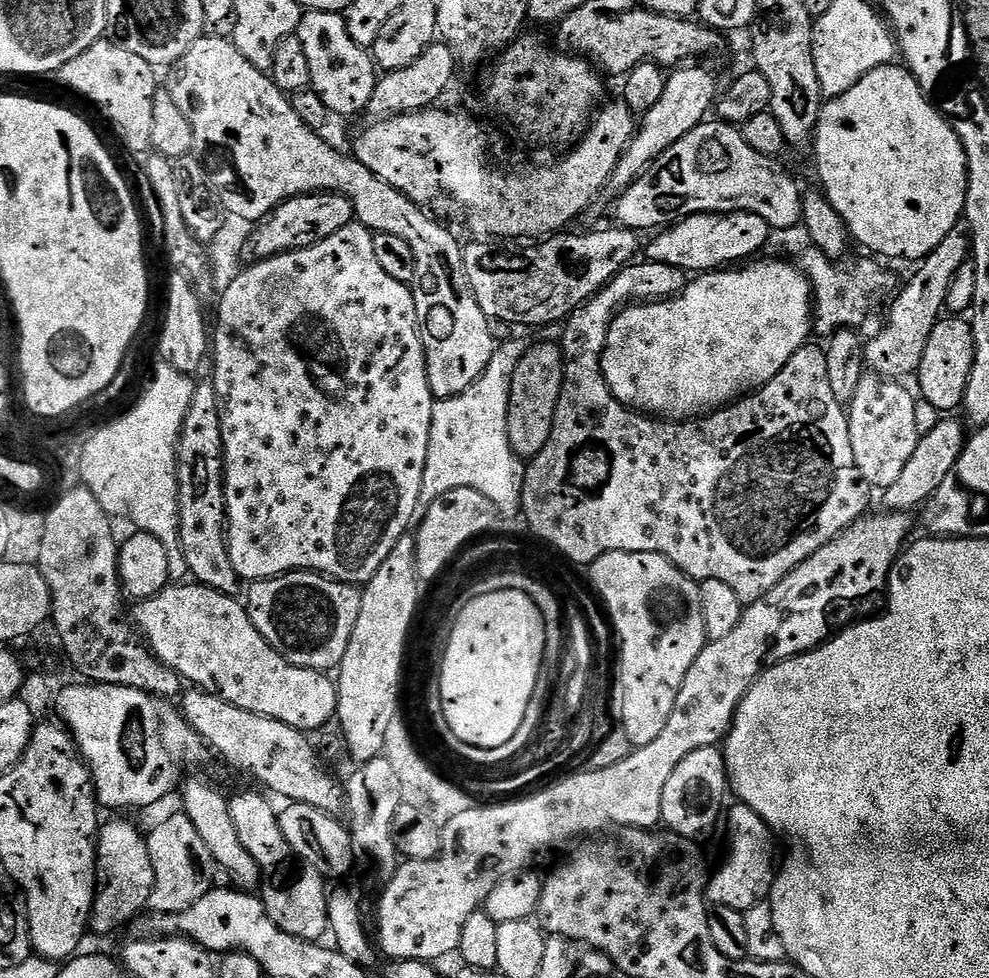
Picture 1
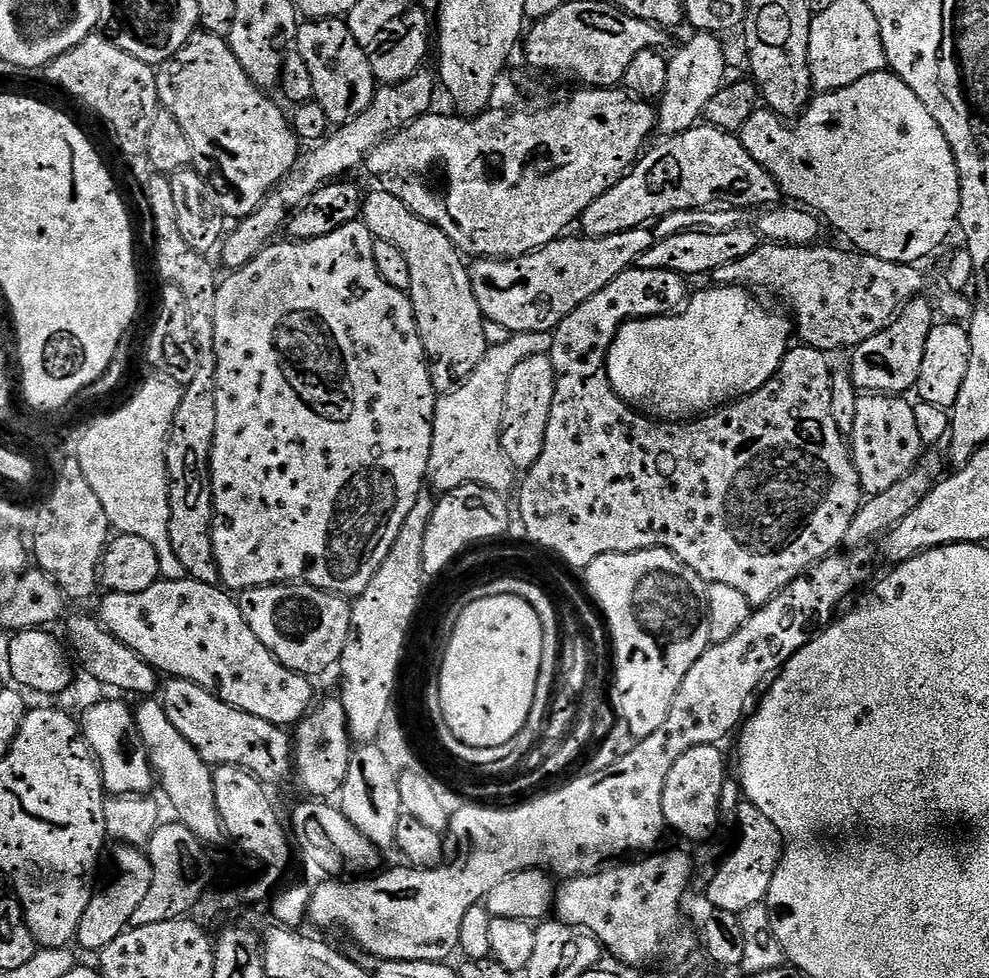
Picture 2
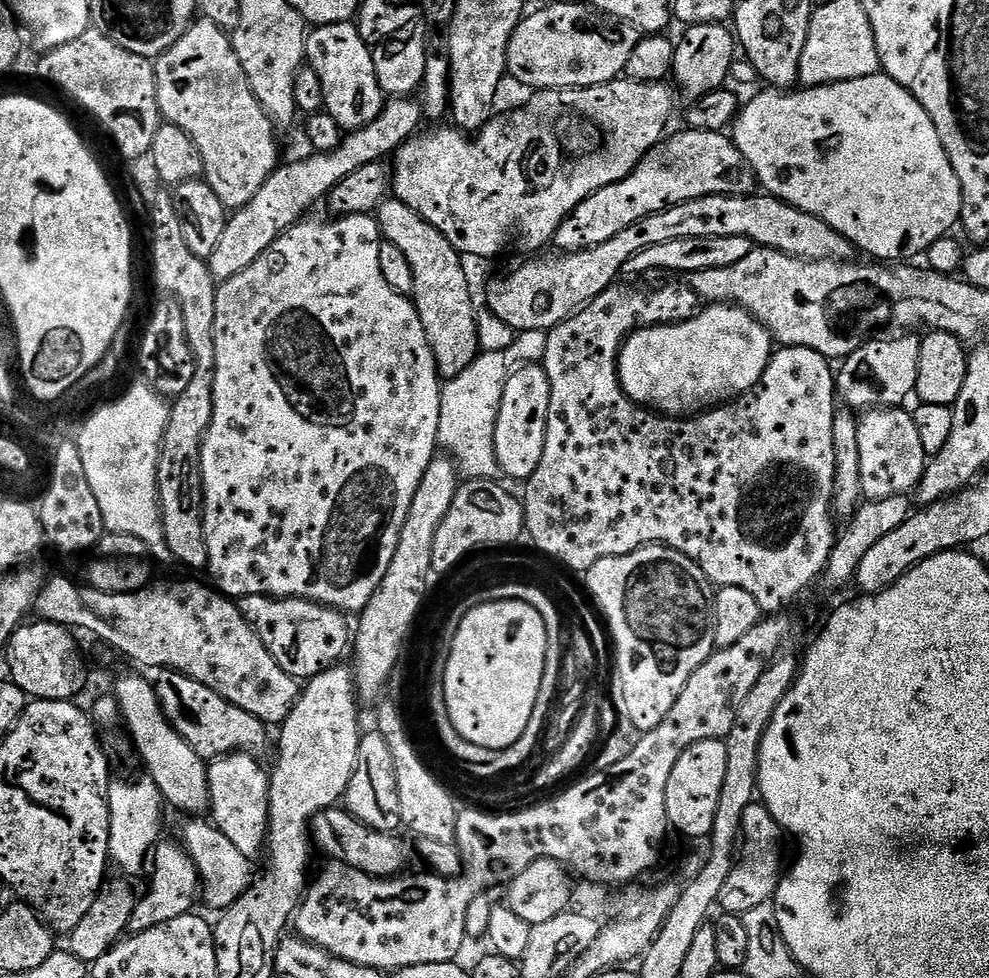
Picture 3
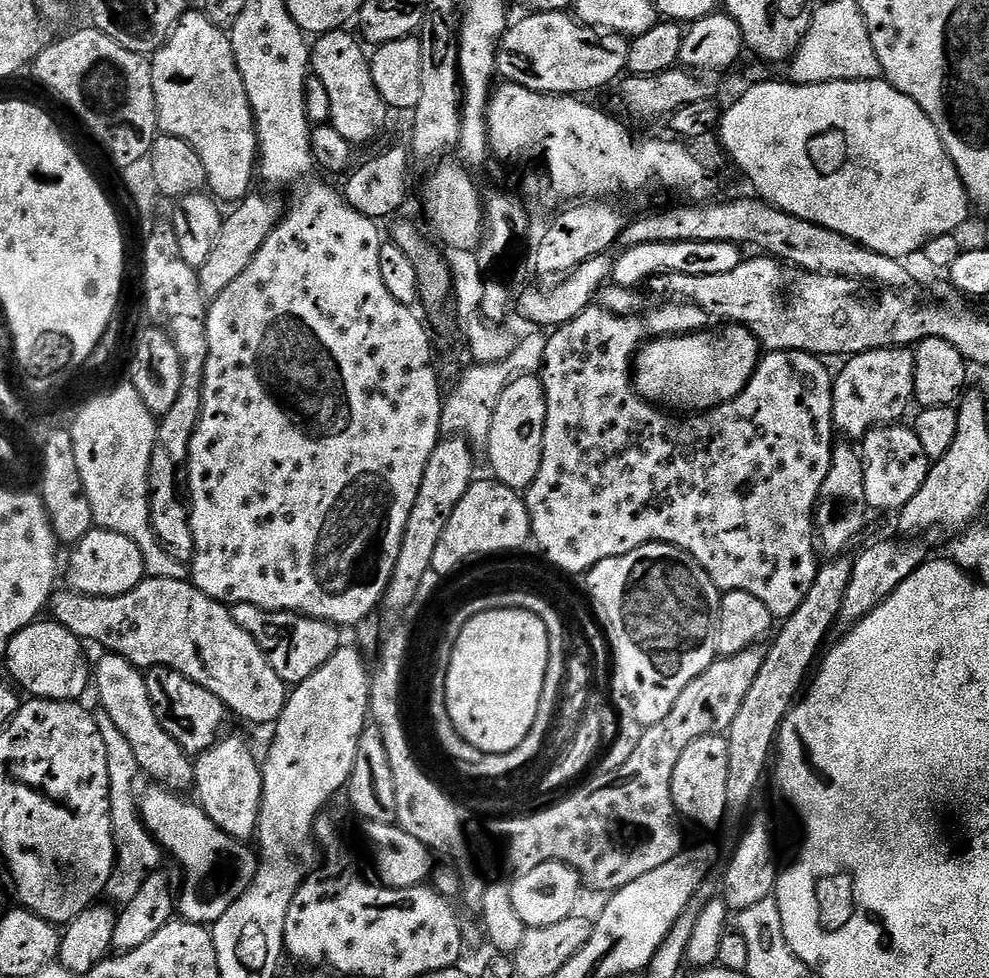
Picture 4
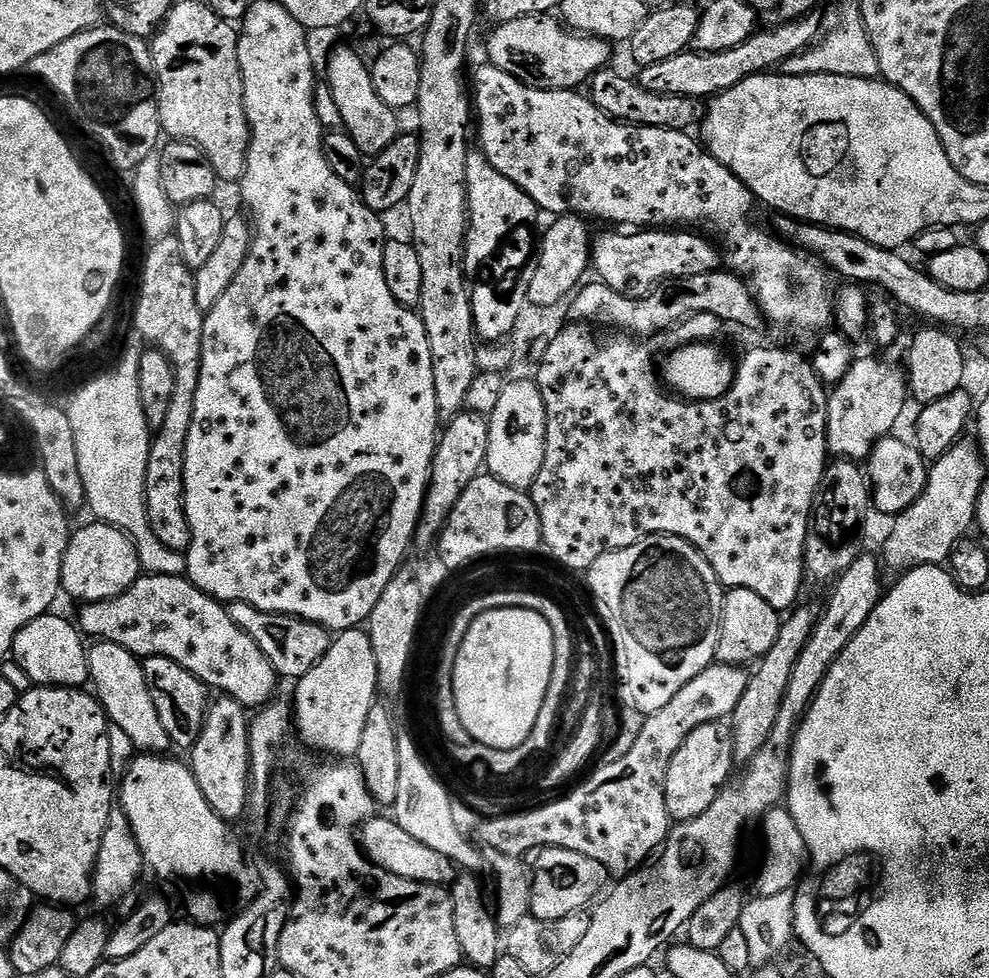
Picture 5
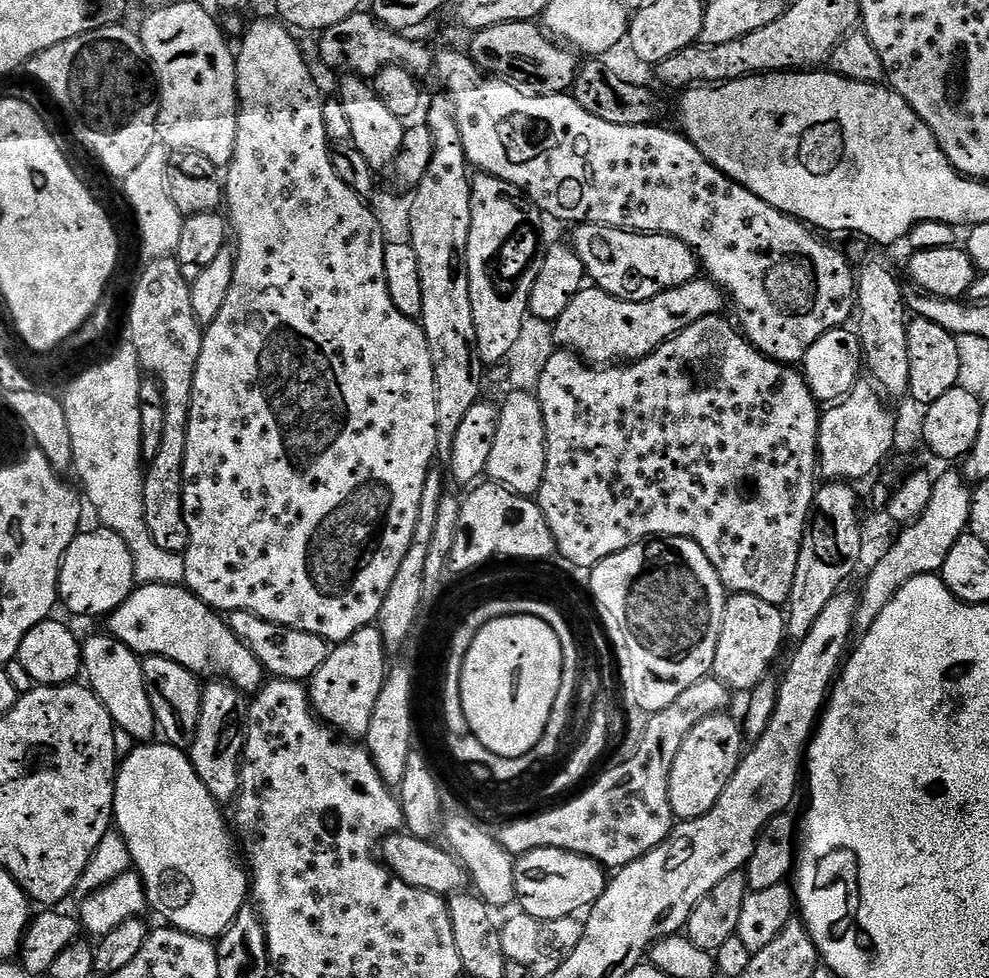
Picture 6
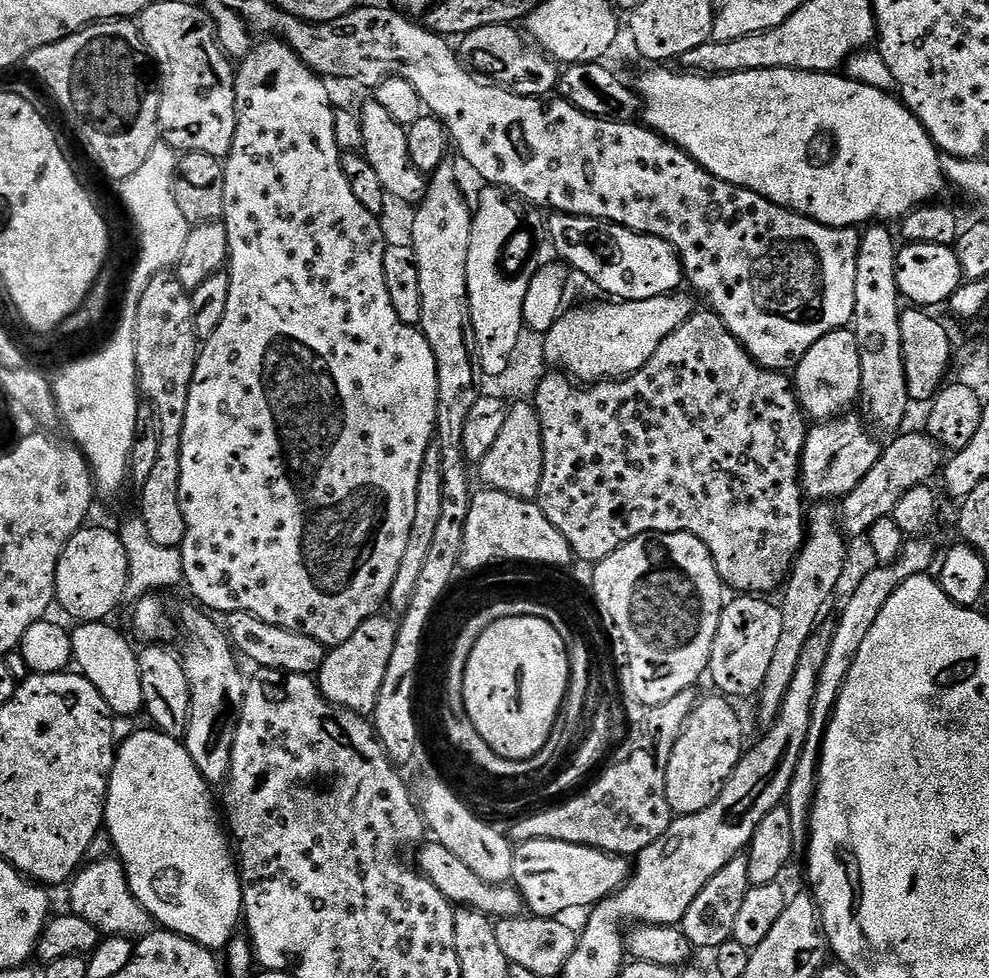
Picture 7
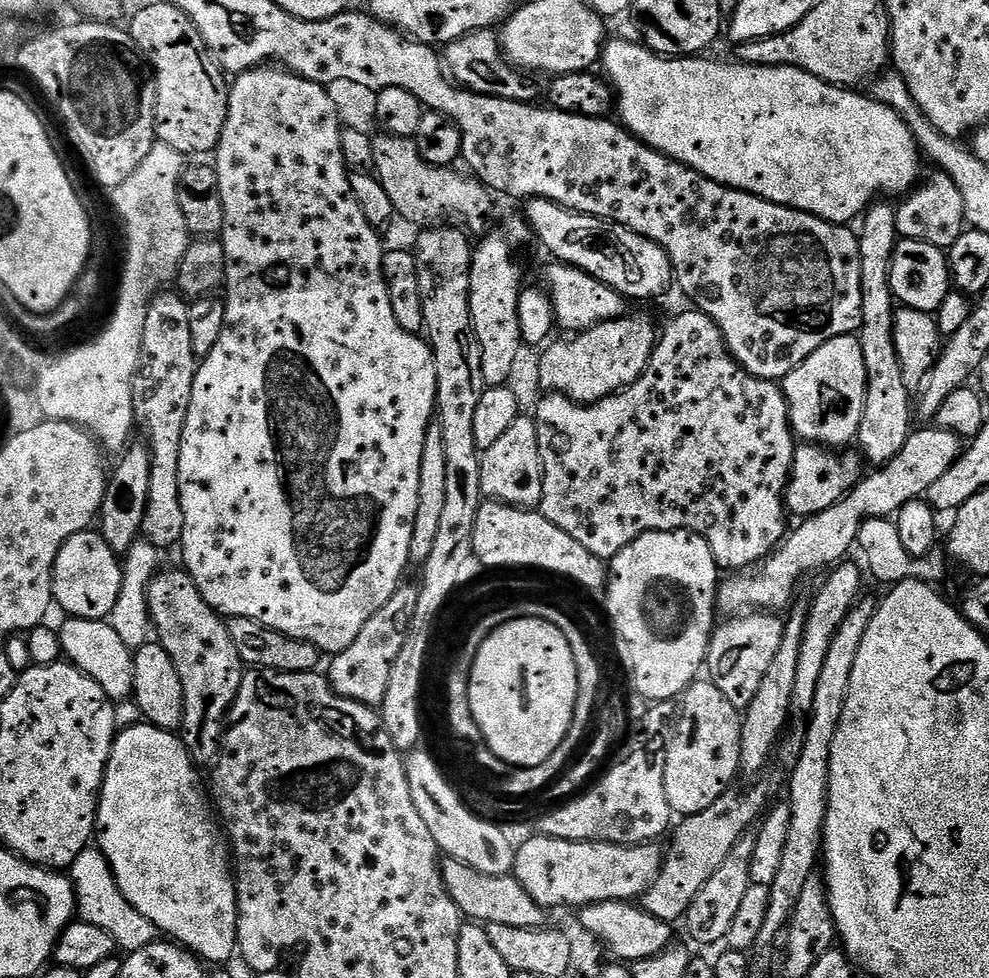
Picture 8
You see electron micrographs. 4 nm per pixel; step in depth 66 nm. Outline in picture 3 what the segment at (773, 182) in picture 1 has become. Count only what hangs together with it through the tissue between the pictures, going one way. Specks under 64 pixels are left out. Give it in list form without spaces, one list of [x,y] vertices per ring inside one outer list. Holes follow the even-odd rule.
[[[683,130],[651,148],[634,171],[617,184],[606,186],[586,202],[579,204],[558,226],[555,247],[561,253],[580,252],[602,242],[610,242],[614,234],[622,234],[626,226],[642,222],[658,210],[678,206],[694,198],[707,196],[751,196],[757,191],[756,175],[742,158],[731,135],[724,132]]]

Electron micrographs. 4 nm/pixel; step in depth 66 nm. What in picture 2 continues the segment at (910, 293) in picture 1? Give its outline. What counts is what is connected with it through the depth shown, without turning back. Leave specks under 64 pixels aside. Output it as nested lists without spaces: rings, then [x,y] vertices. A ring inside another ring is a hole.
[[[917,298],[908,301],[903,308],[900,309],[895,320],[888,325],[884,331],[874,334],[870,338],[866,338],[866,342],[862,342],[851,353],[852,364],[850,363],[850,371],[852,380],[855,382],[857,389],[864,394],[908,394],[915,389],[918,382],[918,370],[922,370],[922,353],[926,351],[926,338],[930,334],[934,323],[934,308],[924,301],[924,298]]]

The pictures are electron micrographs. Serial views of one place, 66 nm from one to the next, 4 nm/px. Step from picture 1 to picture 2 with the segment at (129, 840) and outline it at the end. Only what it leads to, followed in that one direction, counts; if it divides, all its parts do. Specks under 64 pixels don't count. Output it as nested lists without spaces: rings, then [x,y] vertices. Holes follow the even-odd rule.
[[[120,846],[116,852],[116,868],[120,871],[120,877],[105,890],[104,896],[93,896],[90,906],[86,906],[86,914],[82,914],[82,926],[78,926],[75,943],[81,944],[86,951],[99,954],[114,938],[118,938],[123,932],[128,931],[134,910],[150,894],[150,882],[152,881],[152,867],[148,861],[147,851],[139,847]]]

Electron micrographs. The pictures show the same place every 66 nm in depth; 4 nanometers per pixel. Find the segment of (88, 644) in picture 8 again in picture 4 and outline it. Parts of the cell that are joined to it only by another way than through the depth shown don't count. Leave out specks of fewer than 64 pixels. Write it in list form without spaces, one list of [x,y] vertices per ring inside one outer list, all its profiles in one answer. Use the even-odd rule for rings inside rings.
[[[104,654],[104,657],[100,660],[100,665],[97,666],[96,664],[94,668],[94,692],[95,690],[100,695],[99,707],[110,714],[118,729],[122,730],[123,736],[130,742],[130,747],[134,750],[137,762],[140,763],[141,773],[147,774],[149,772],[154,779],[160,780],[156,782],[170,790],[191,789],[195,785],[196,769],[193,757],[184,752],[182,746],[178,746],[178,742],[174,742],[174,738],[170,738],[170,734],[166,734],[166,730],[158,722],[158,714],[150,702],[148,681],[141,669],[134,667],[126,658],[115,654]]]

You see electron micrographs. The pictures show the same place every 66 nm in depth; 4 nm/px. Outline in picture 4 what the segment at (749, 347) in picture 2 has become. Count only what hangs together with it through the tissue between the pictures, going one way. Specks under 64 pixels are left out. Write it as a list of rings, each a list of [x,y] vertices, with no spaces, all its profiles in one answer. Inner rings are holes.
[[[725,323],[716,327],[720,328],[649,339],[636,353],[636,391],[649,404],[680,414],[707,412],[709,408],[722,406],[742,394],[760,363],[761,346],[754,334],[740,324]]]

